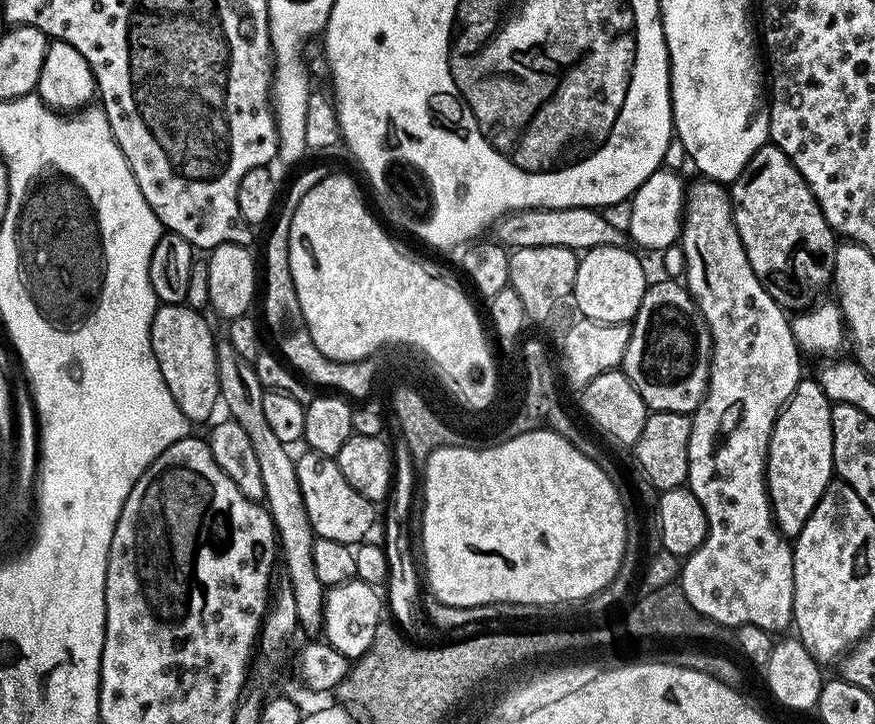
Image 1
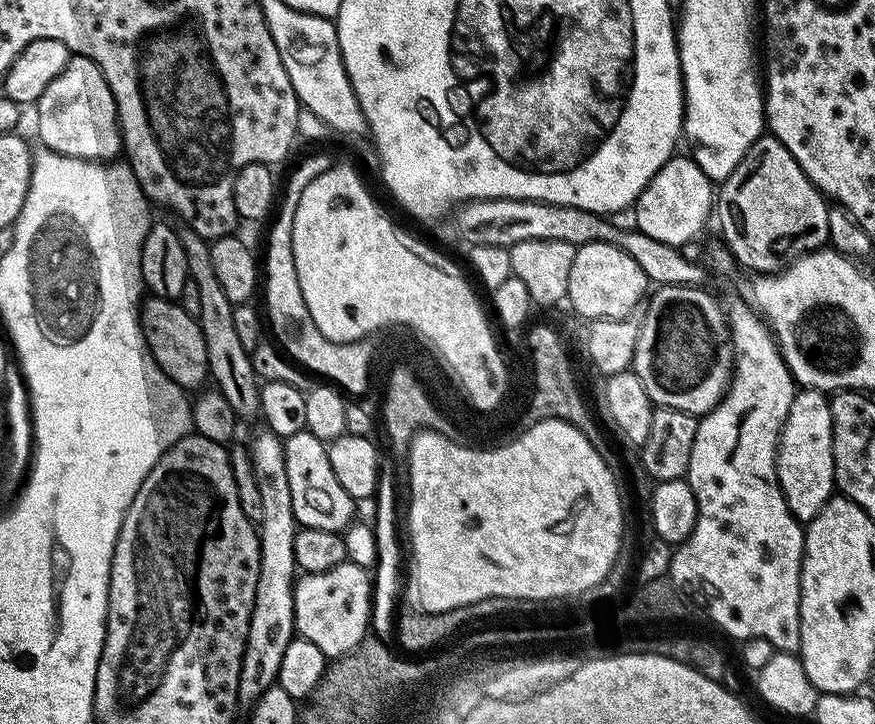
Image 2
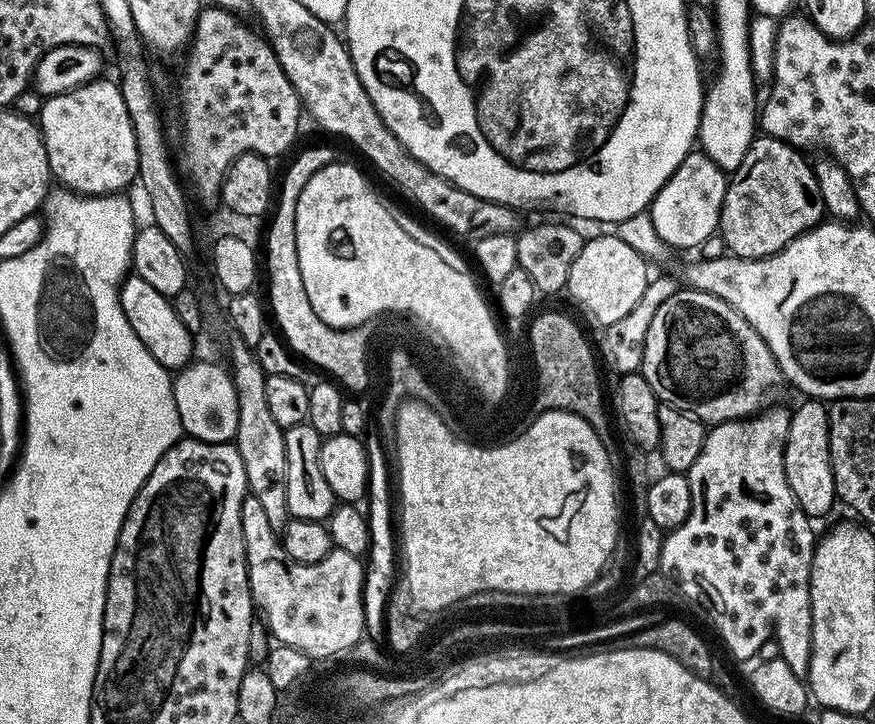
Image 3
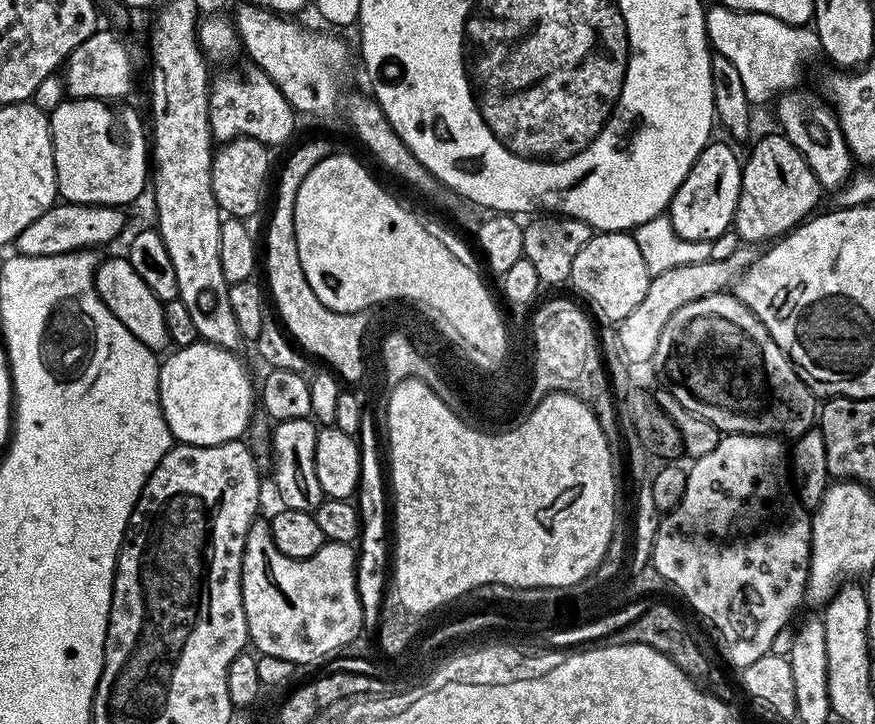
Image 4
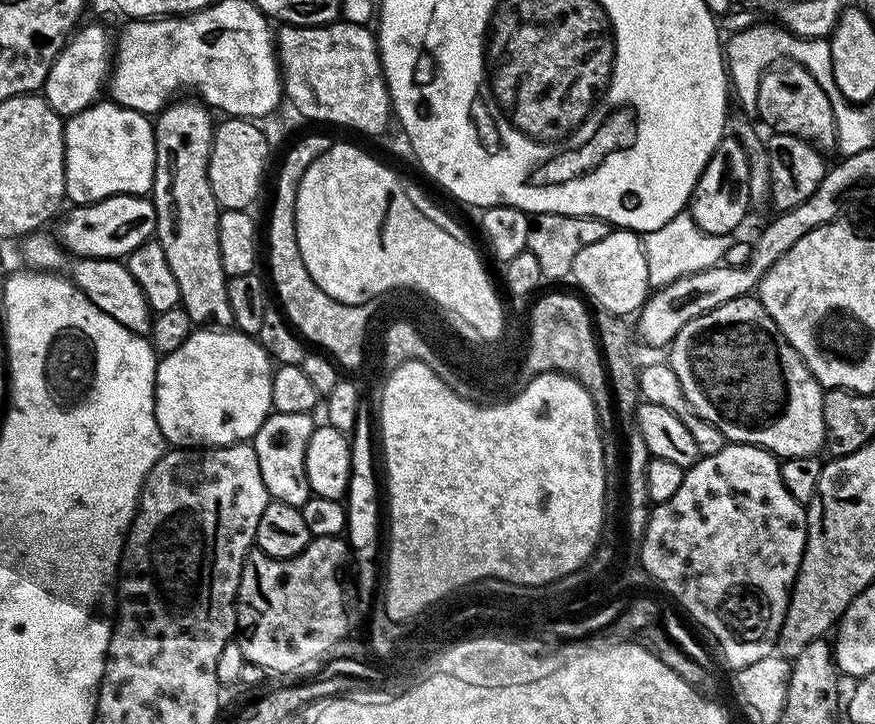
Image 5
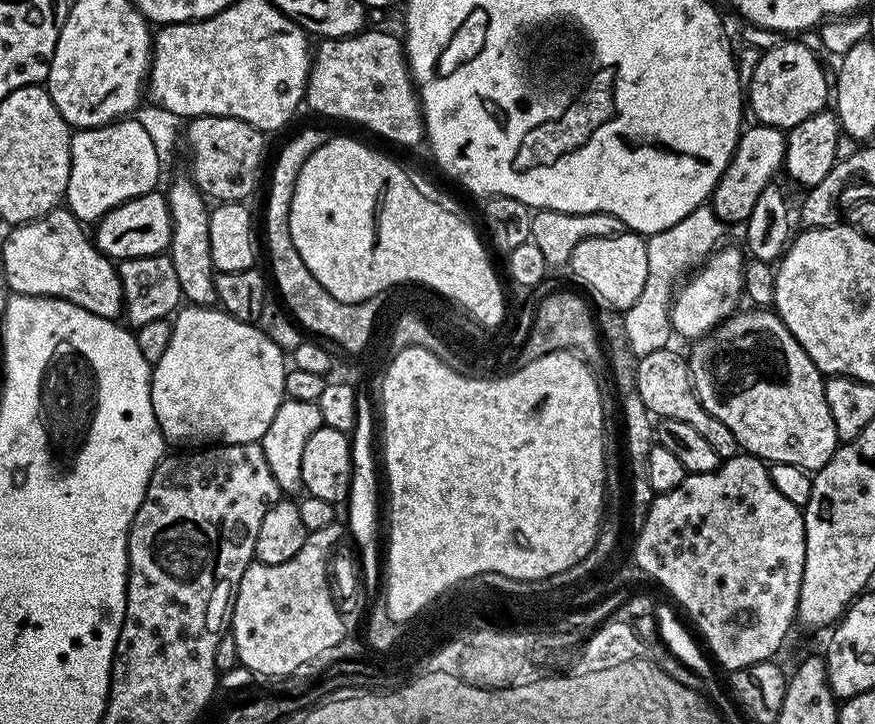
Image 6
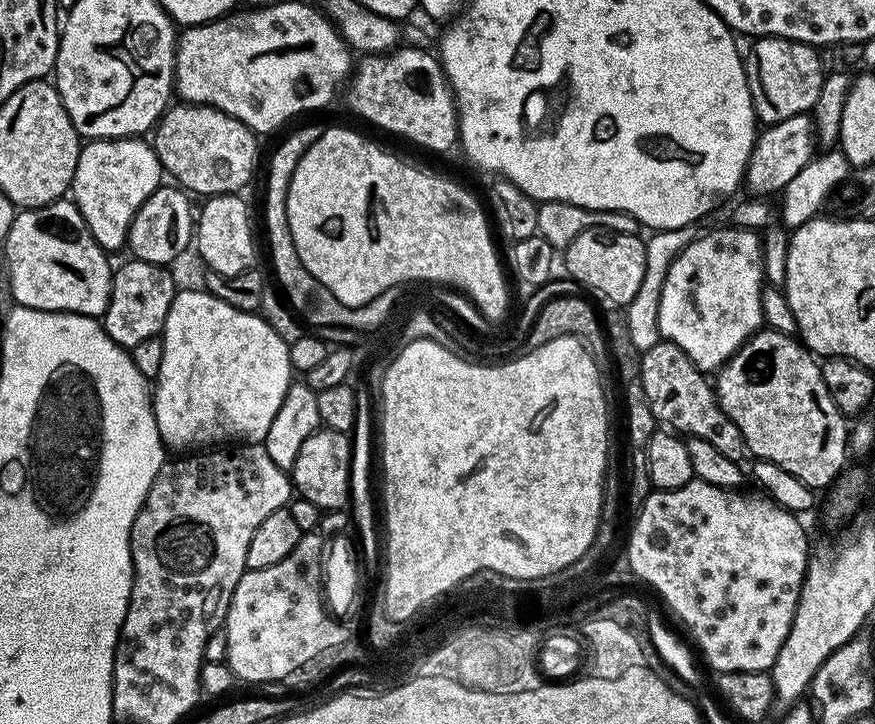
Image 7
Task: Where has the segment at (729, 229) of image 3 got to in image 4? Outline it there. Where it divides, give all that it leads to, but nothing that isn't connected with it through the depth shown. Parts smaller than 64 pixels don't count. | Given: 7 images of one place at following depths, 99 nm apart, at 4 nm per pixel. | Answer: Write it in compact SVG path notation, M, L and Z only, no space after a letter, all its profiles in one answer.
M775 135L762 137L742 164L742 190L738 194L734 232L748 246L760 246L787 236L817 211L816 203L822 197L818 178L814 178L814 170L810 170L806 158L784 135Z

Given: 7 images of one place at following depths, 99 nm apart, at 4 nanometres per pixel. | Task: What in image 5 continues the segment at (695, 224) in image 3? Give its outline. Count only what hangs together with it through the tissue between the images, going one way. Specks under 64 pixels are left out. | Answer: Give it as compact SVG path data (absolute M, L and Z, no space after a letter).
M732 134L725 135L720 145L714 150L710 162L706 162L706 170L698 178L691 198L688 199L686 209L689 216L698 222L700 229L706 234L727 236L735 233L735 228L744 220L744 215L750 212L747 190L747 175L750 169L747 166L746 154L742 146Z

